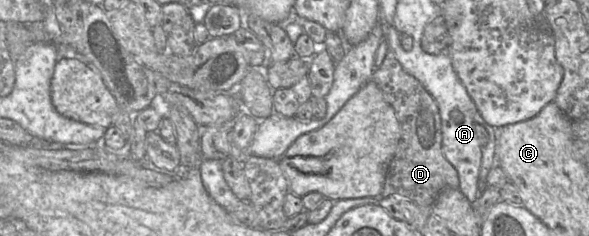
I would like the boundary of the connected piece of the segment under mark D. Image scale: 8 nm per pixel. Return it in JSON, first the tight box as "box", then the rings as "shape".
{"box":[370,48,459,209],"shape":[[[390,48],[382,64],[373,71],[370,80],[377,84],[384,99],[393,107],[401,128],[400,140],[379,198],[407,198],[422,209],[431,209],[441,191],[459,188],[458,173],[442,152],[438,105],[423,85],[403,69]]]}

